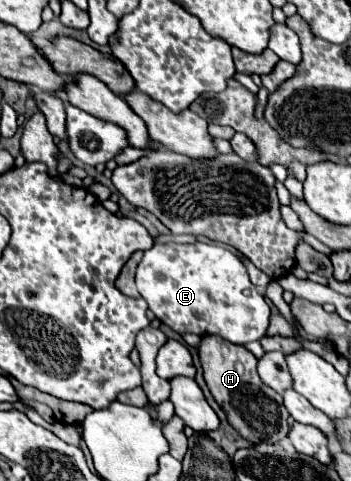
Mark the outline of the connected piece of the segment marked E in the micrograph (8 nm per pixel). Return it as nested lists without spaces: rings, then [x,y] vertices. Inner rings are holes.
[[[153,244],[145,250],[143,260],[137,266],[137,290],[147,300],[149,310],[169,328],[179,334],[217,334],[233,344],[247,344],[265,336],[269,326],[269,306],[265,298],[251,284],[243,262],[219,244]]]

